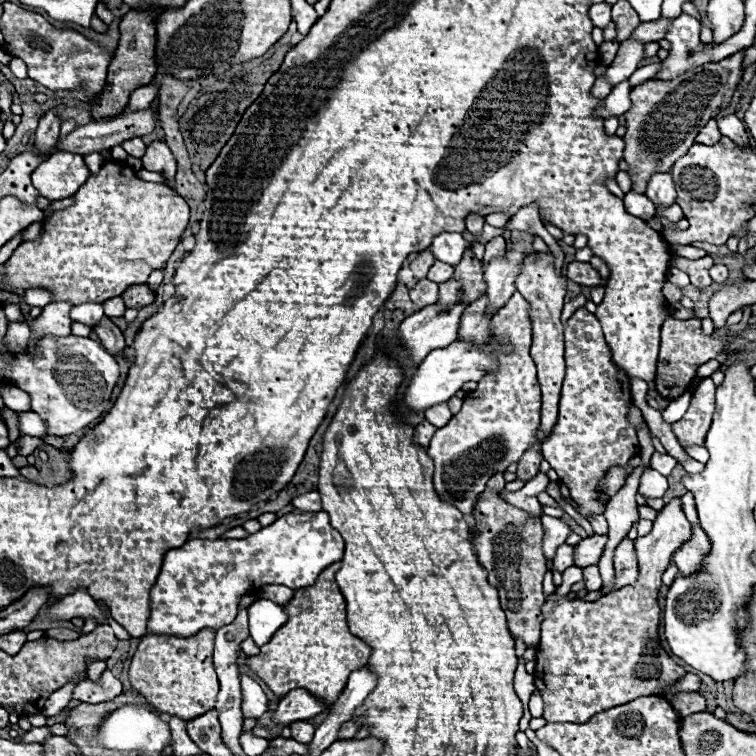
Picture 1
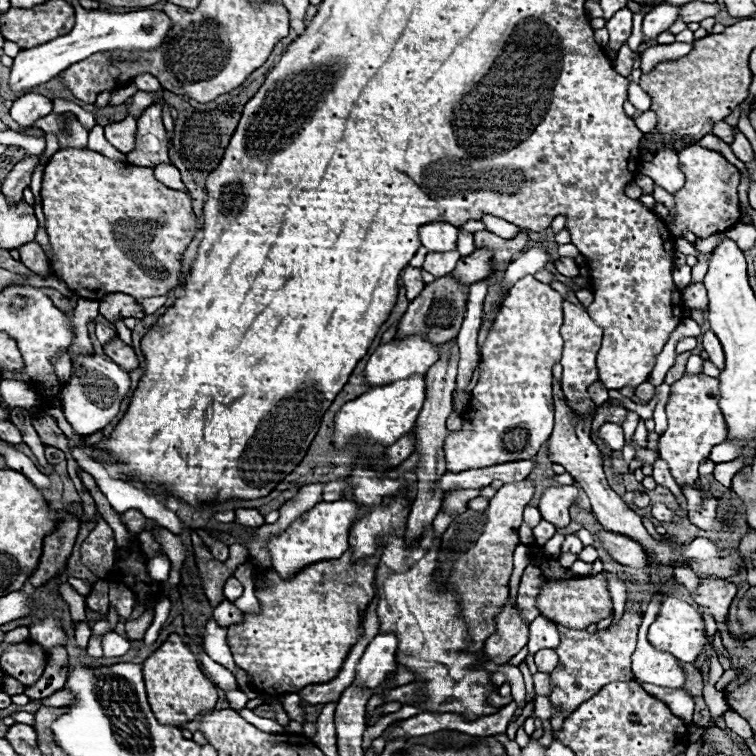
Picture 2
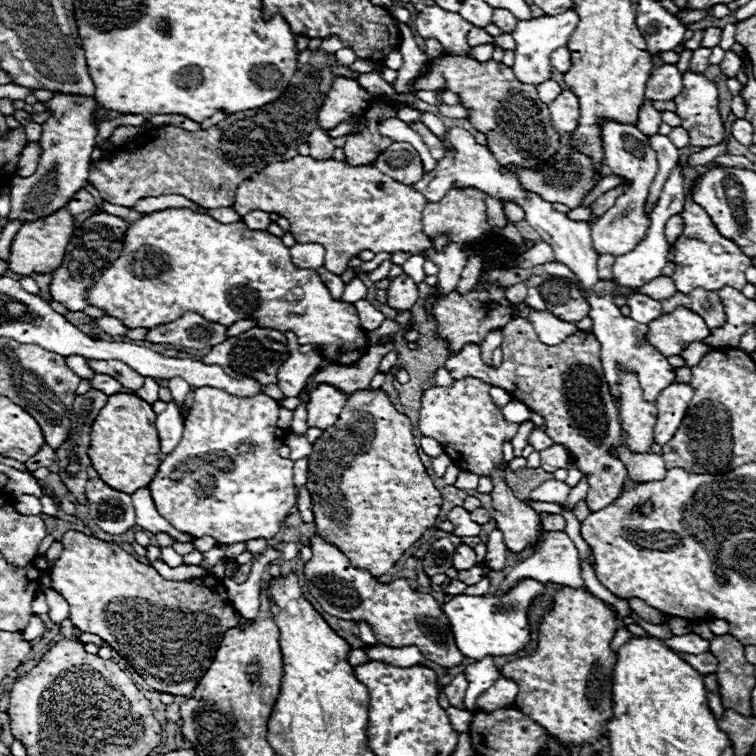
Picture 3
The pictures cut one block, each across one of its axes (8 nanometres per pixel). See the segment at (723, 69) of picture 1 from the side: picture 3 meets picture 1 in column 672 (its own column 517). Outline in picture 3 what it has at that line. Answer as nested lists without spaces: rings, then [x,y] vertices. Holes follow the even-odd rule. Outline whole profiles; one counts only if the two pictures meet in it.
[[[470,54],[466,56],[442,56],[436,58],[424,76],[416,76],[410,82],[412,90],[438,90],[446,88],[460,98],[460,106],[464,106],[470,114],[468,120],[472,128],[488,136],[488,148],[494,158],[506,166],[528,166],[534,168],[540,162],[546,162],[554,152],[558,152],[558,132],[552,128],[548,106],[538,98],[534,84],[520,82],[512,68],[488,60],[478,62]]]

